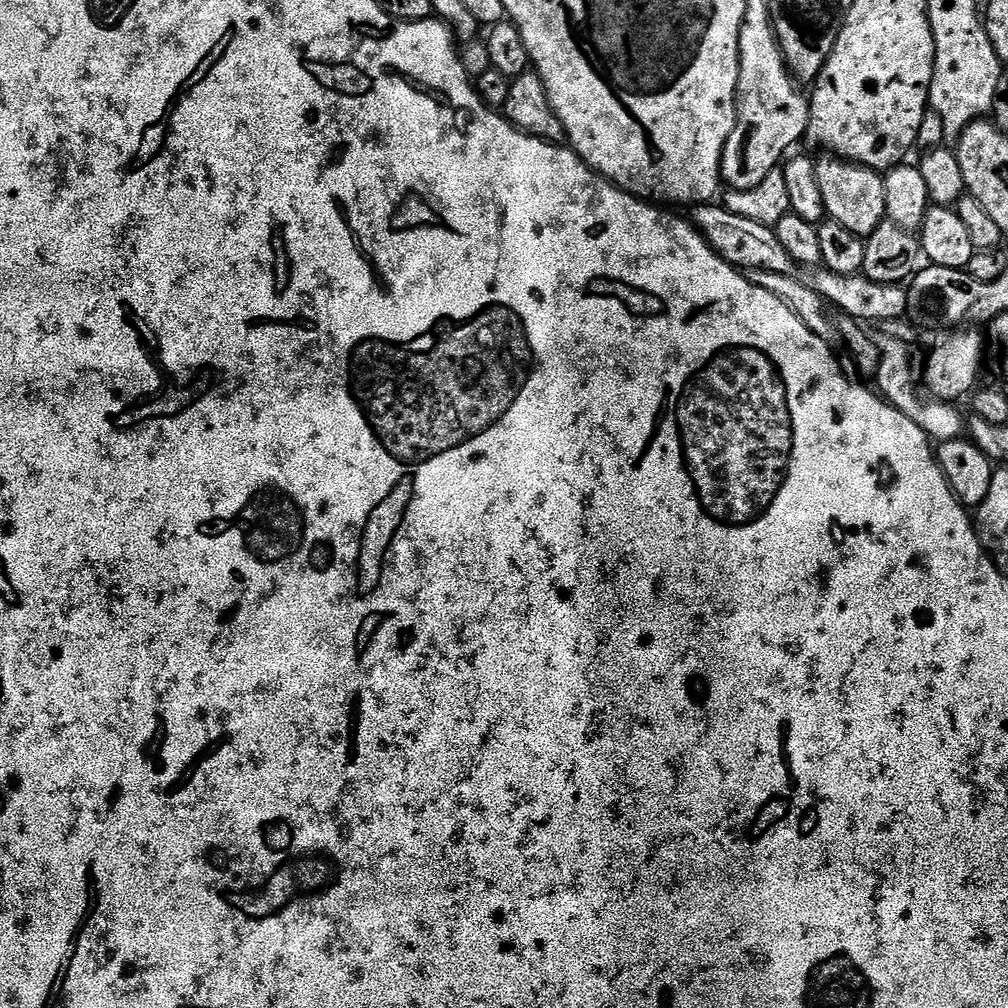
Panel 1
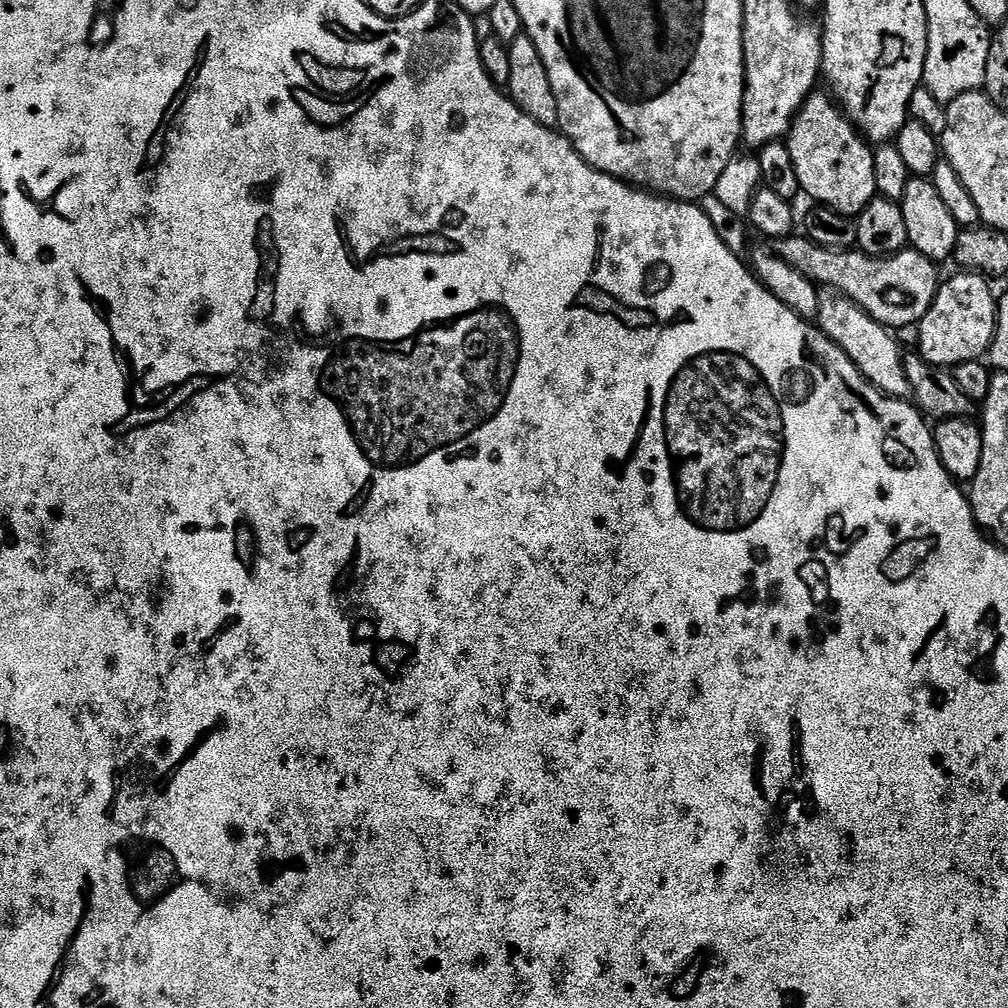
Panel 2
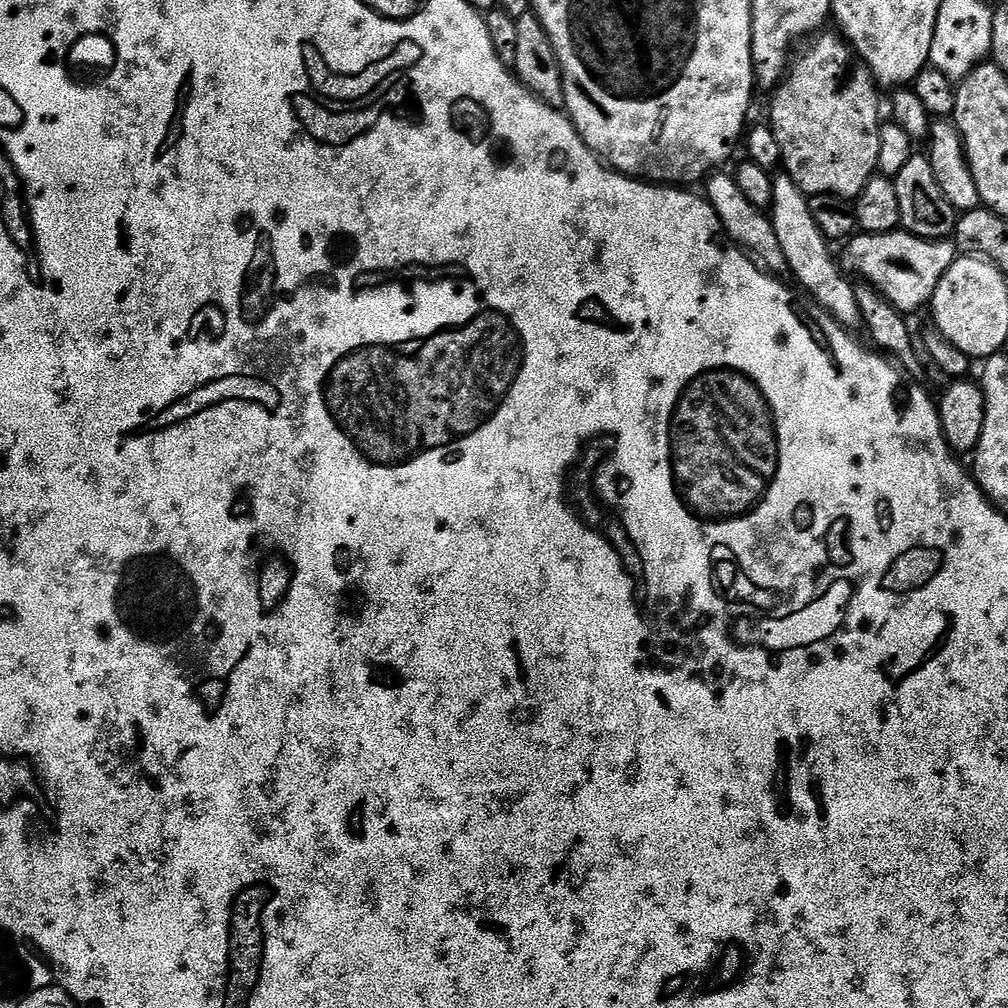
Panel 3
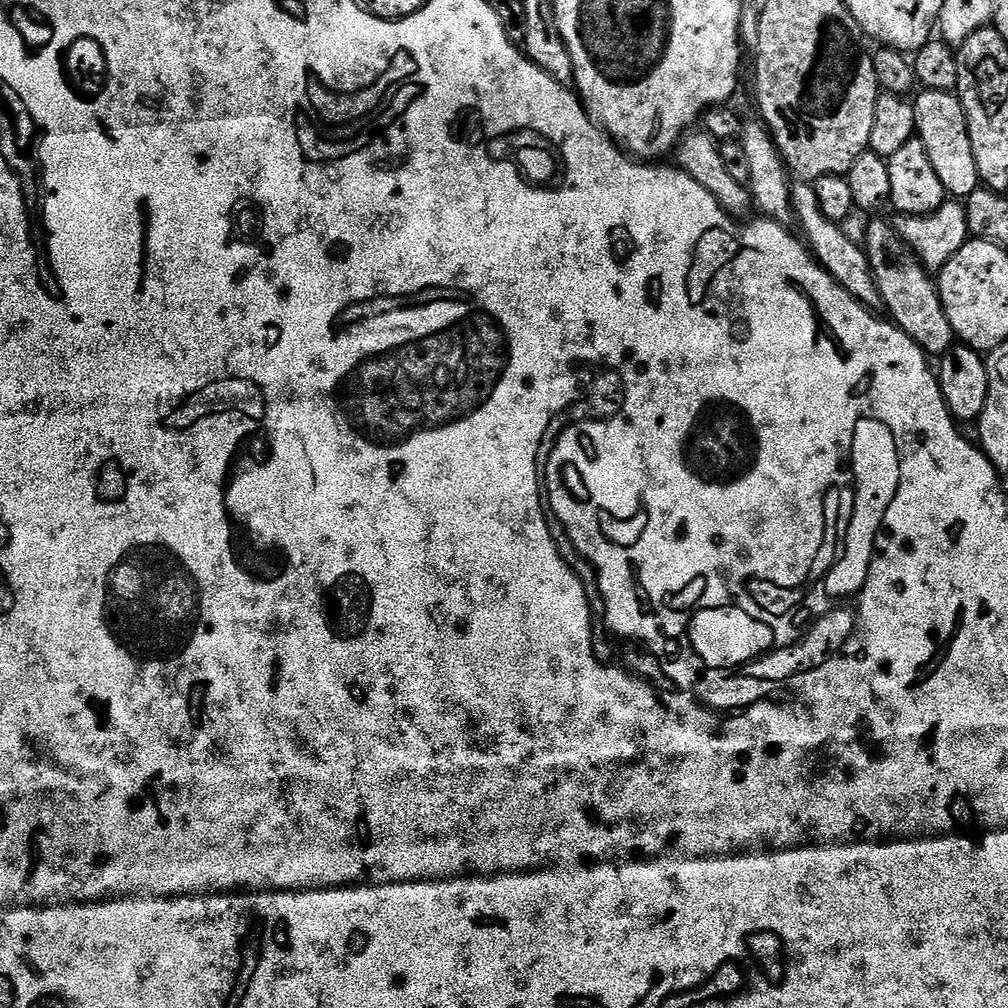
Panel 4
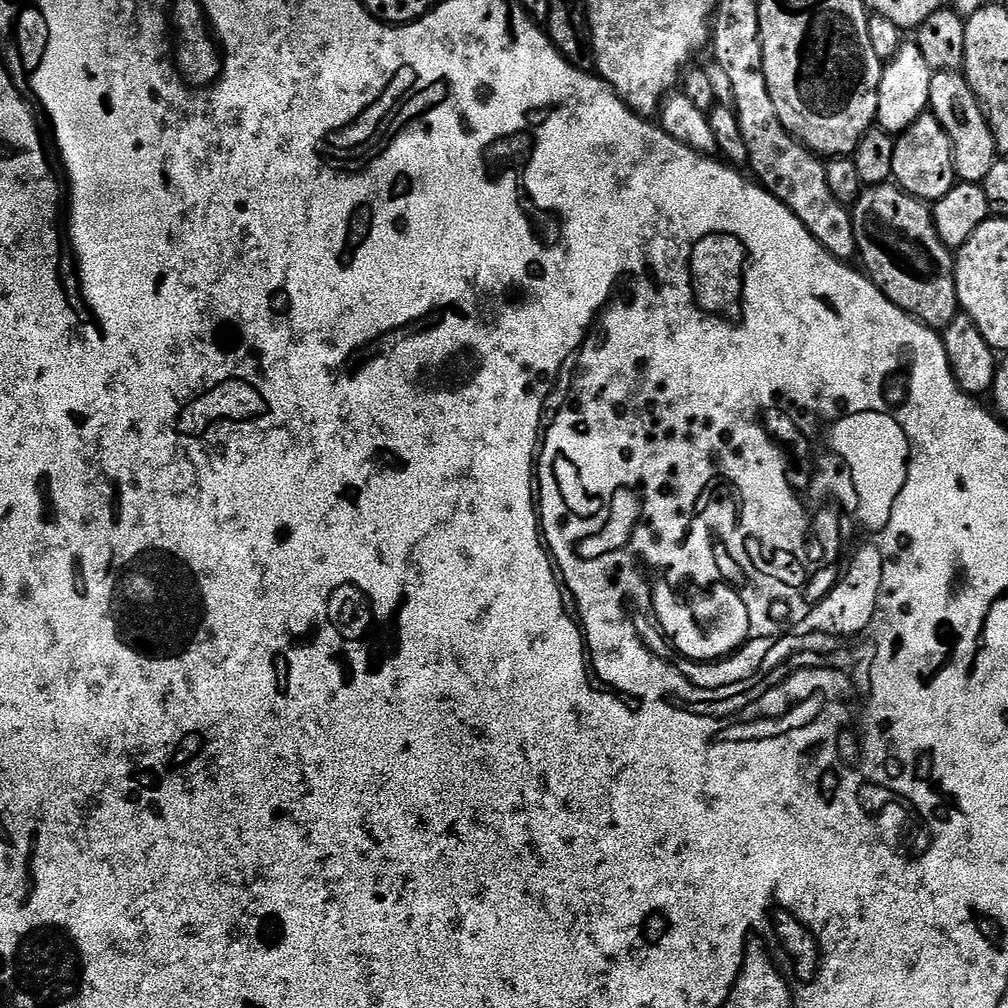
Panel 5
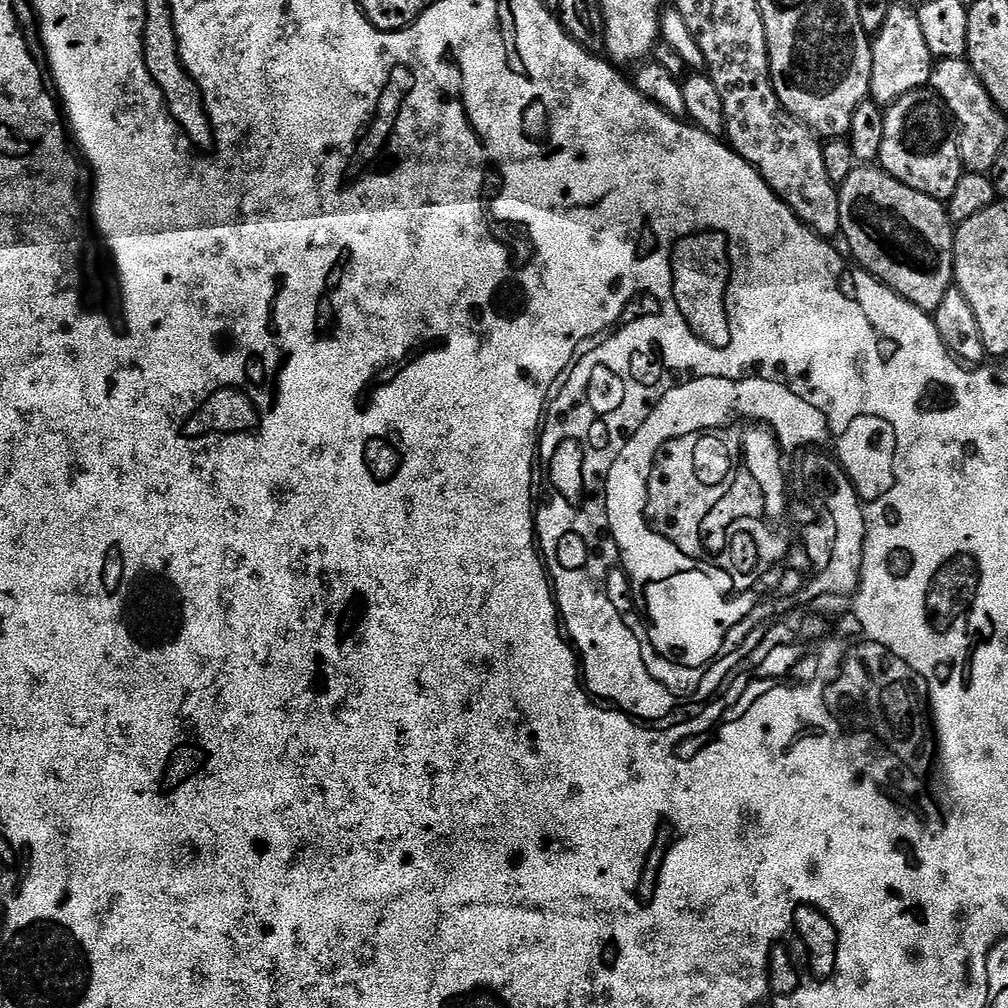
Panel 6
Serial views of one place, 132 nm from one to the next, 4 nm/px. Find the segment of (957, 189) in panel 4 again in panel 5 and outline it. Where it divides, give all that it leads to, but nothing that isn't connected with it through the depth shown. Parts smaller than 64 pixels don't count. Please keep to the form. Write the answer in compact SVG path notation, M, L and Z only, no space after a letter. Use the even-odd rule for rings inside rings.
M963 71L938 72L933 75L928 107L931 115L936 116L938 122L942 122L942 130L946 130L952 143L957 181L965 184L983 184L990 166L994 166L998 159L998 153L994 134L986 122L979 102L976 101L974 90L970 90Z

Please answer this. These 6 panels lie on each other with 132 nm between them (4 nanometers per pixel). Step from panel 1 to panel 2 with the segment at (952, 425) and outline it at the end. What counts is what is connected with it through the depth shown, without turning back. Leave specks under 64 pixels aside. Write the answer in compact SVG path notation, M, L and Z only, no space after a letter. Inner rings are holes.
M824 290L820 294L816 322L820 331L830 337L854 362L854 366L863 374L867 383L873 384L889 398L904 398L909 395L904 370L905 353L900 352L899 342L892 337L895 335L874 318L870 318L866 310L862 310L840 293Z

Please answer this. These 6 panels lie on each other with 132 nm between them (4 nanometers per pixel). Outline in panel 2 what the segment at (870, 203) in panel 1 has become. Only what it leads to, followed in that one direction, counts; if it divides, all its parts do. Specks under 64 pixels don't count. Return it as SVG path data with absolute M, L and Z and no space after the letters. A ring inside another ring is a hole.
M813 91L792 121L792 130L786 137L790 162L794 162L794 174L798 174L805 197L808 195L817 205L855 218L878 196L874 182L876 154L873 145L857 132L836 100L827 91L820 91Z

